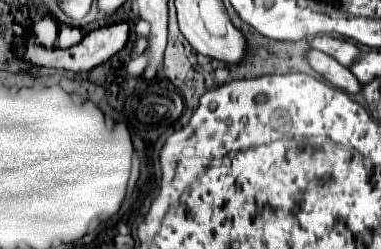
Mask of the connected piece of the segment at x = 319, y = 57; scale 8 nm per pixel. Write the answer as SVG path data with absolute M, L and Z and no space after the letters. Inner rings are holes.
M310 50L308 60L310 60L310 66L324 80L328 80L332 86L336 86L348 94L360 94L362 92L362 84L358 82L358 78L354 74L350 74L348 68L344 68L340 62L336 62L328 54L322 54L318 50Z

